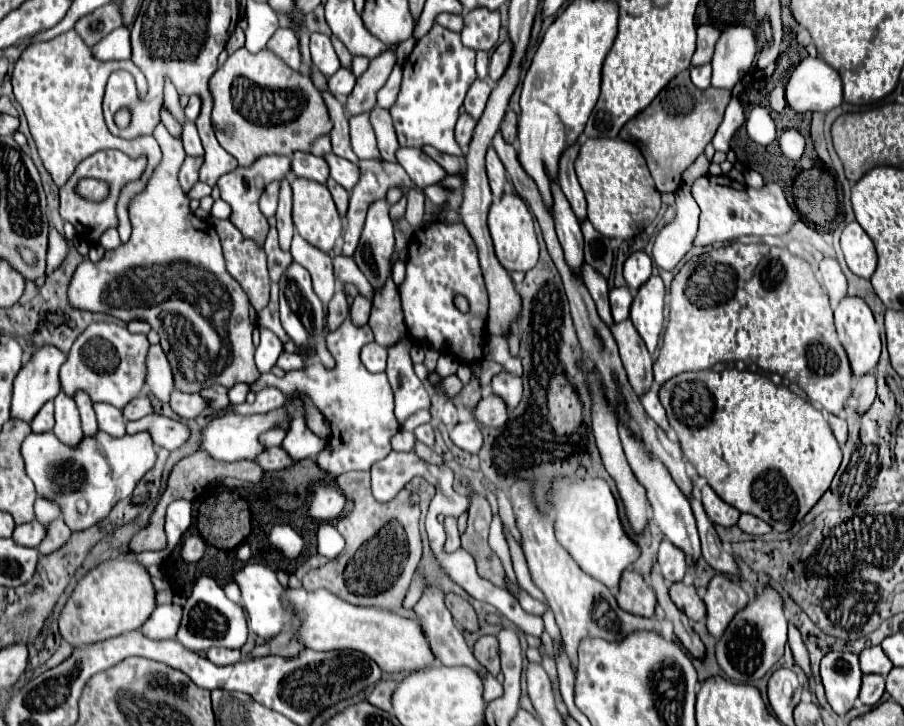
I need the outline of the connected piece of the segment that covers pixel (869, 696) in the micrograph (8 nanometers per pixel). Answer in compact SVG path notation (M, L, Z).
M865 674L863 676L863 686L859 692L859 700L867 706L875 706L885 692L885 678L877 674Z

